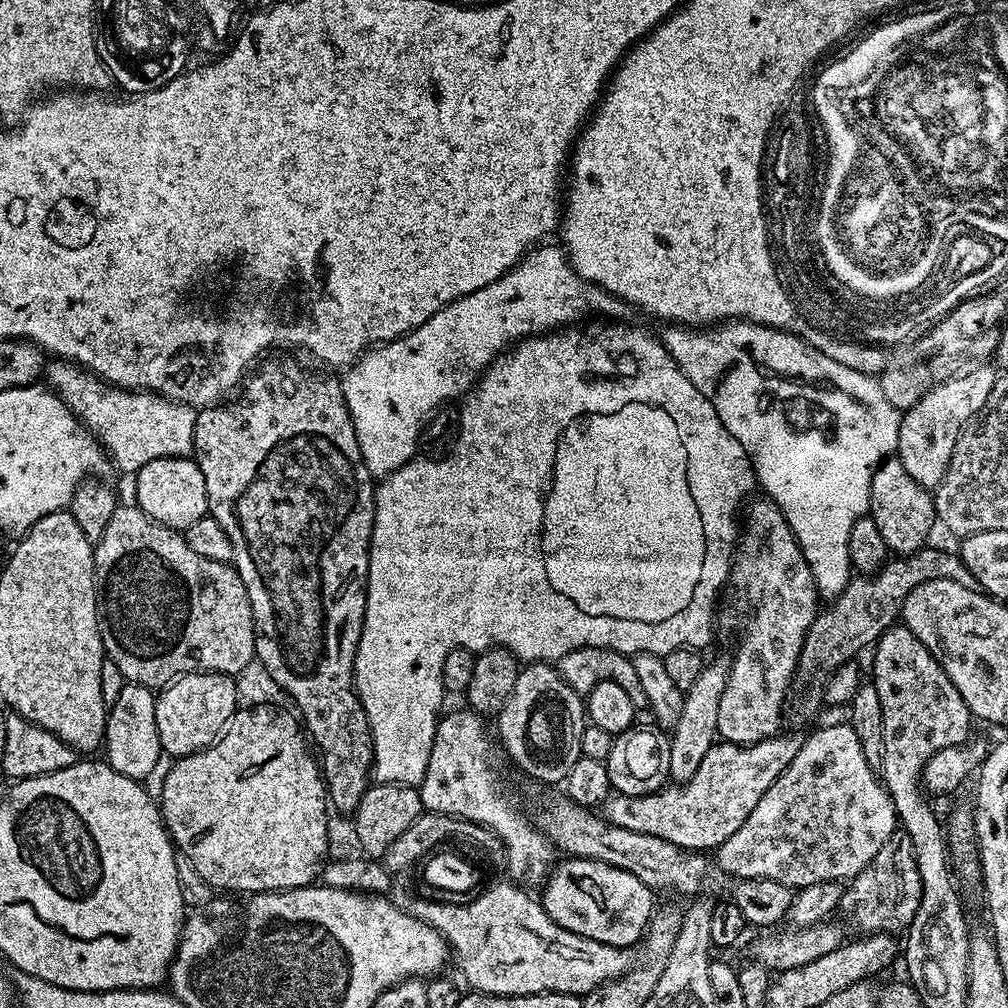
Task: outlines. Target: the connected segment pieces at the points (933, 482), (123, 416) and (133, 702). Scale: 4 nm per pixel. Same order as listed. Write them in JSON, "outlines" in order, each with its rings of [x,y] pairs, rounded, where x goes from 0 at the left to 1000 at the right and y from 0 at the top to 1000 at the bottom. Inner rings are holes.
{"outlines":[[[[973,363],[955,369],[945,377],[927,383],[919,395],[912,397],[906,405],[894,412],[888,451],[895,462],[899,462],[899,470],[903,470],[907,478],[922,486],[932,482],[938,470],[938,462],[942,462],[944,457],[946,442],[953,427],[970,411],[970,407],[974,407],[978,395],[982,395],[982,387],[989,372],[989,366],[984,363]]],[[[56,355],[46,367],[46,377],[51,382],[57,393],[63,398],[64,403],[74,411],[76,417],[87,426],[88,429],[97,434],[102,447],[111,451],[111,456],[127,470],[134,470],[145,458],[153,458],[157,454],[166,452],[182,452],[184,454],[191,451],[190,436],[194,426],[195,406],[189,405],[188,401],[177,401],[168,397],[166,393],[160,393],[146,387],[128,387],[114,384],[102,377],[93,369],[63,355]]],[[[124,678],[122,682],[105,706],[101,746],[104,746],[105,757],[117,764],[117,768],[125,768],[125,772],[143,776],[158,760],[161,751],[155,719],[155,690],[152,684],[140,679]]]]}

